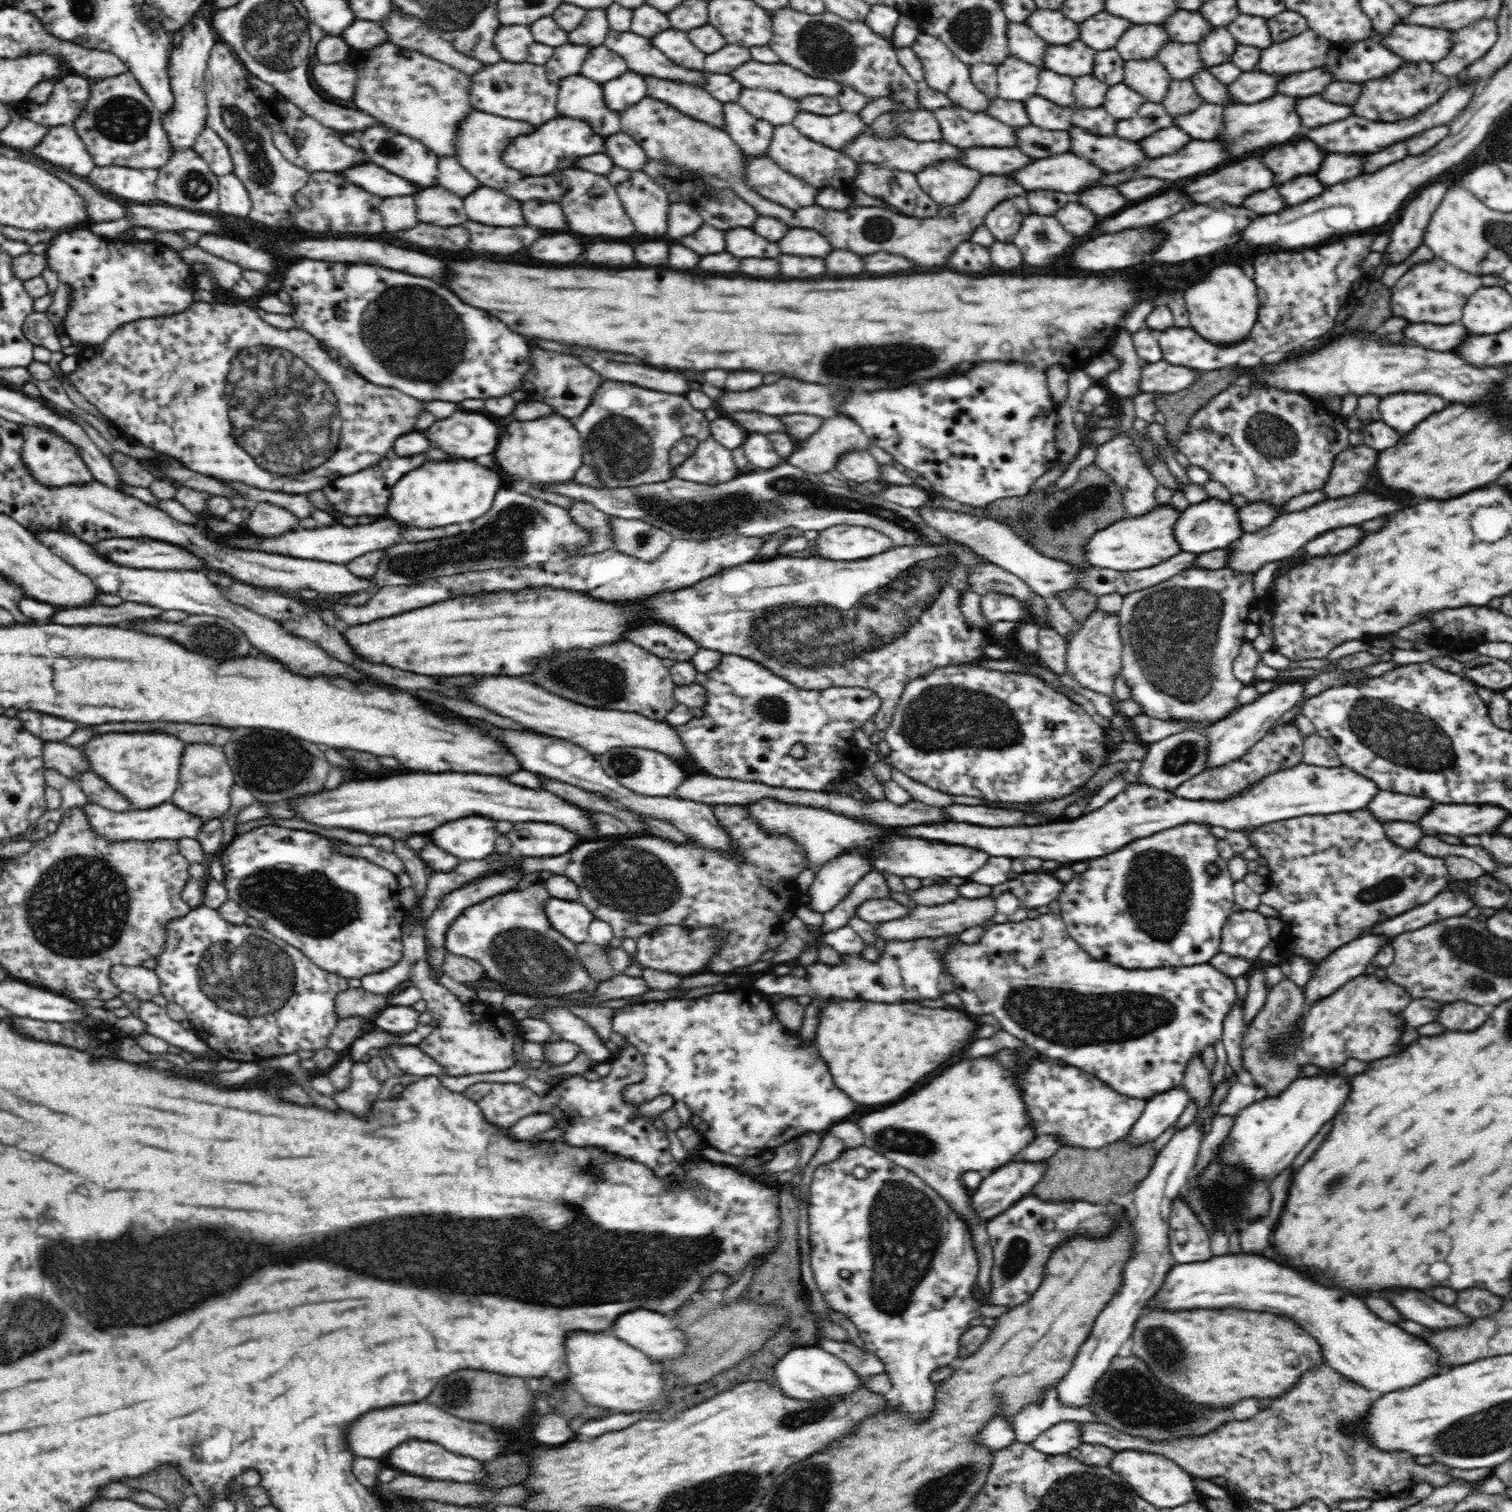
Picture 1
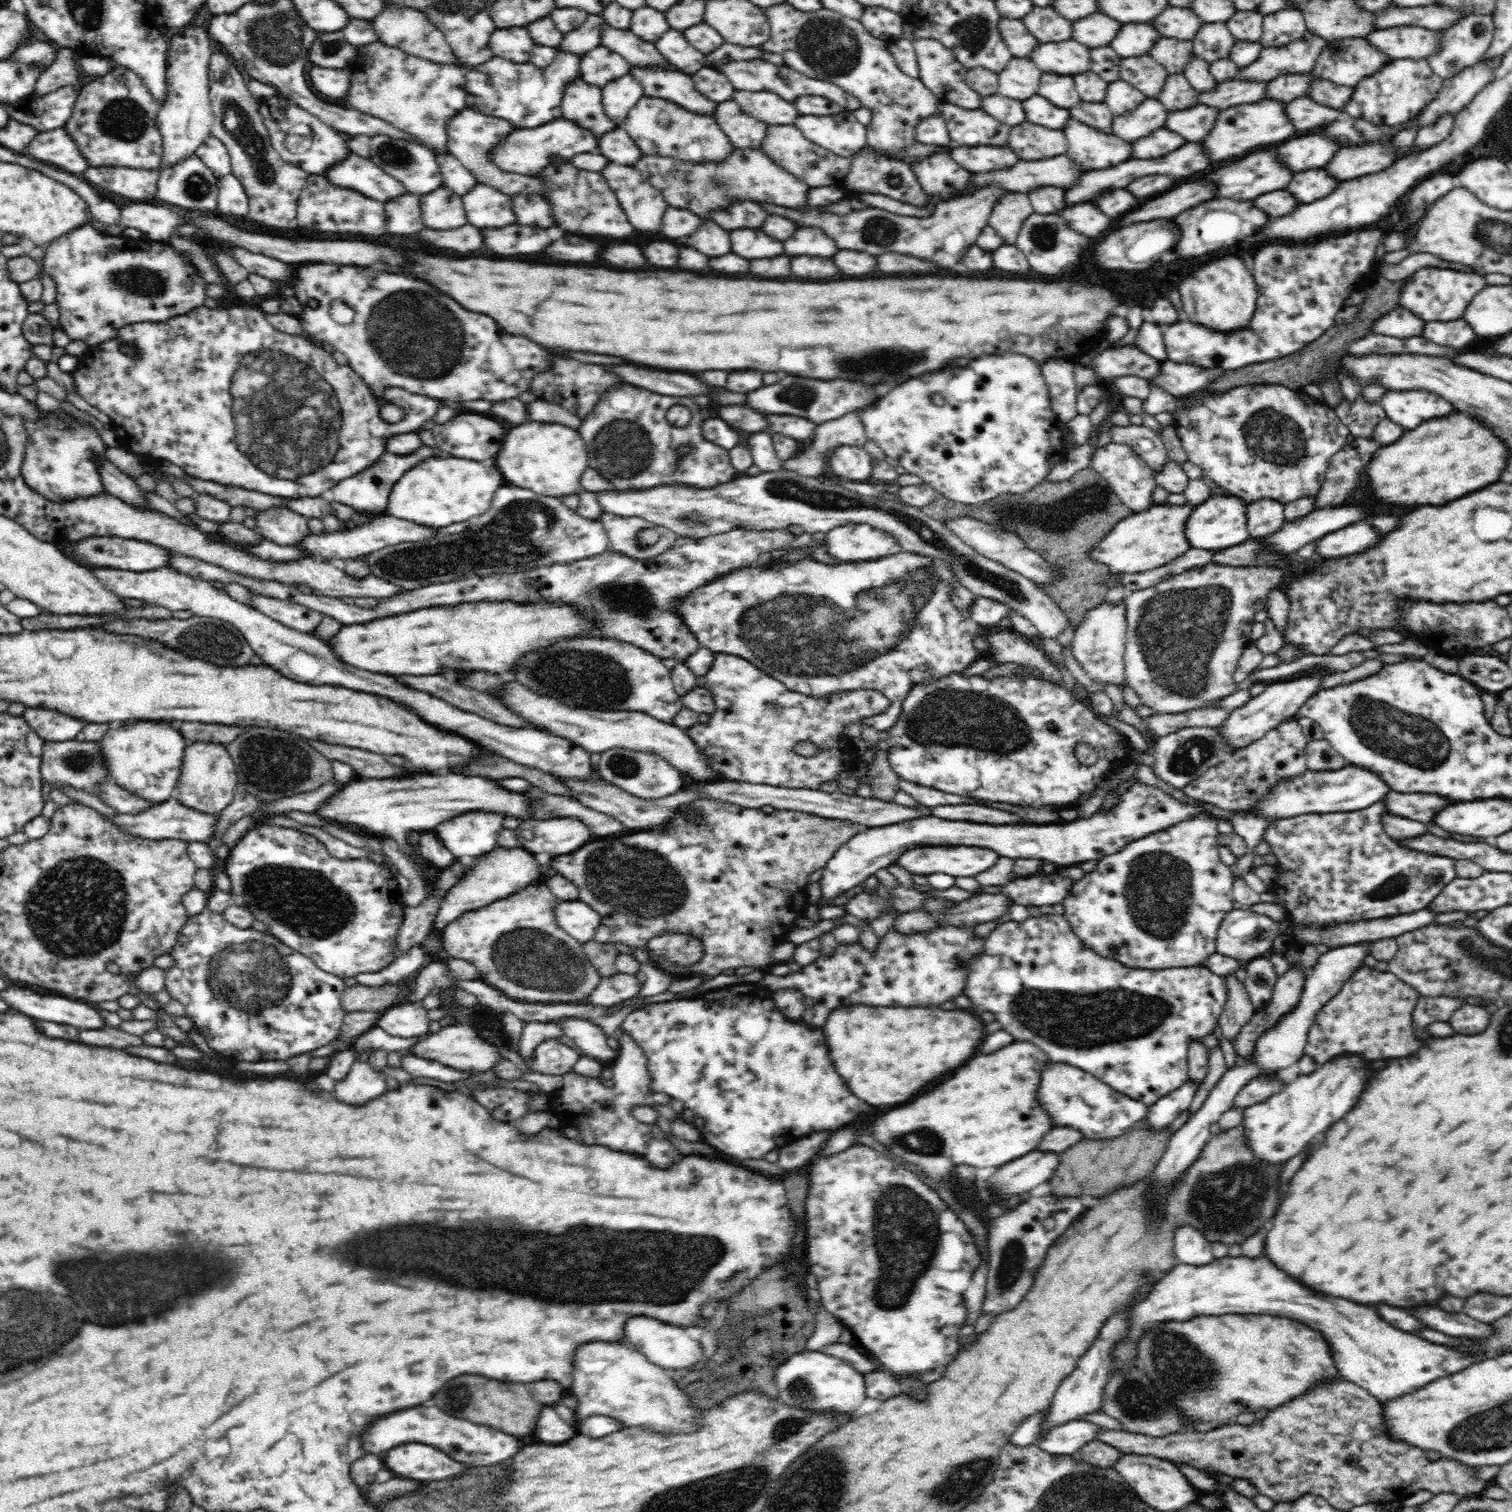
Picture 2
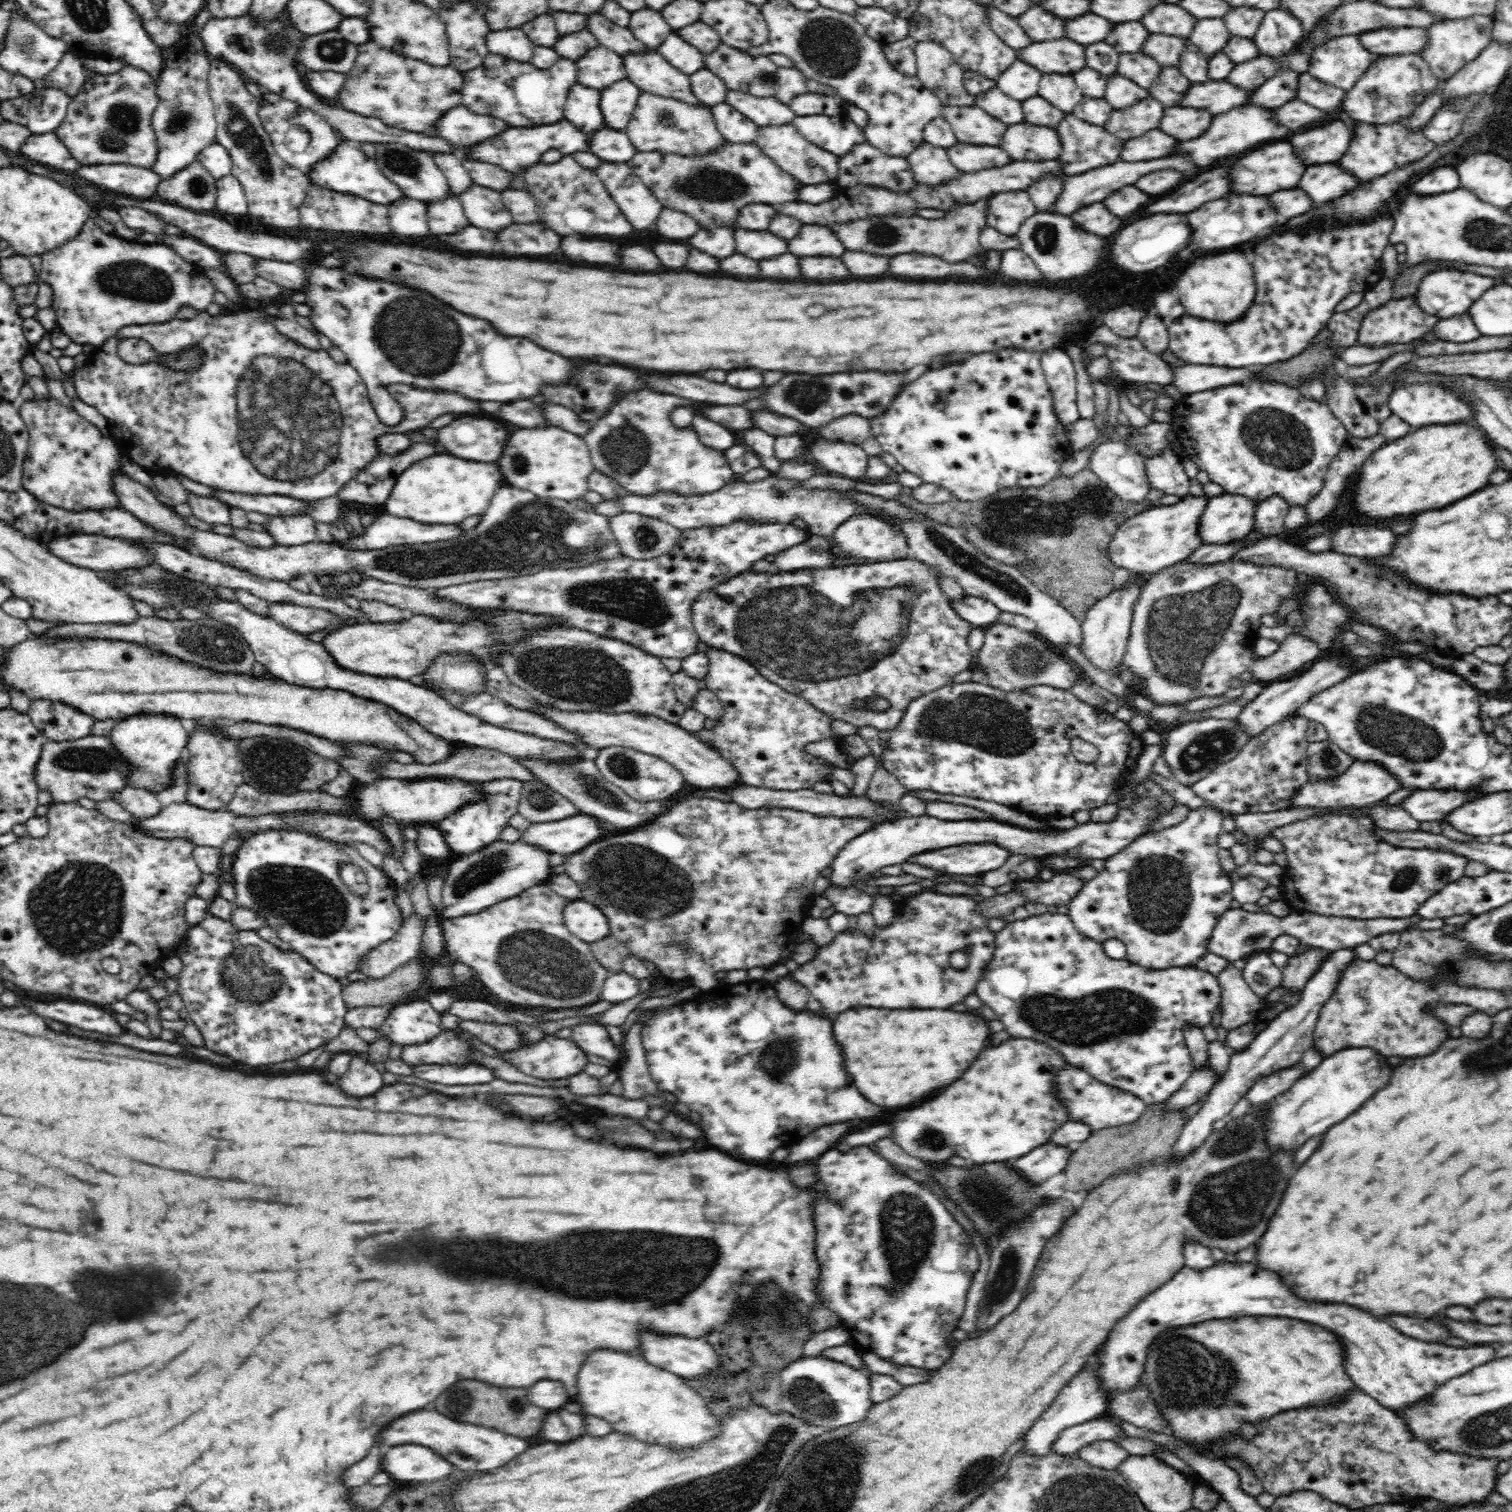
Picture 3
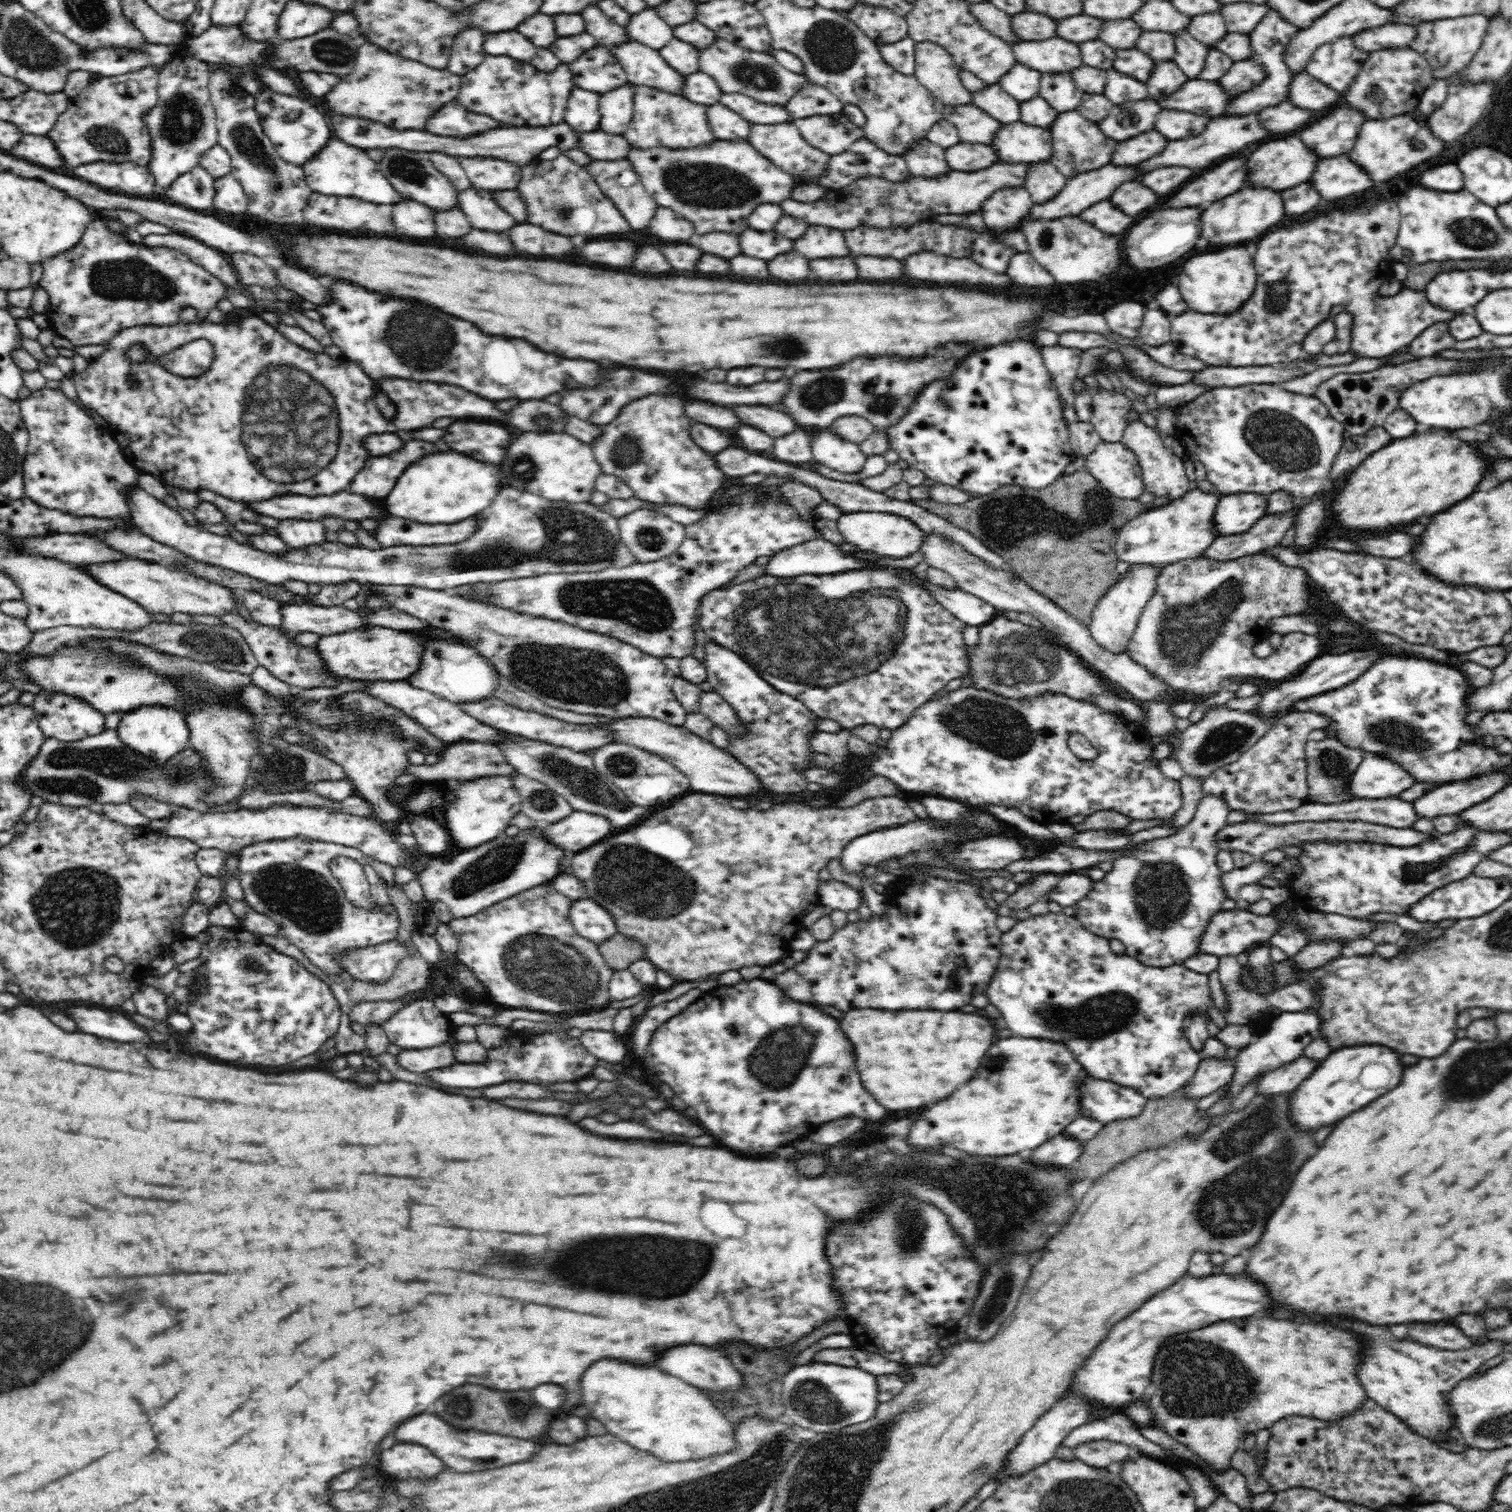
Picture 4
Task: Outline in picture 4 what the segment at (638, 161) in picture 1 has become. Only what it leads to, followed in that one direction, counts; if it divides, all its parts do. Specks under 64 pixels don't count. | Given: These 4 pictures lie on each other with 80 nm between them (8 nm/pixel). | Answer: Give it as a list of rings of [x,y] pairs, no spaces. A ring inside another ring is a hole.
[[[600,128],[578,136],[578,149],[594,161],[627,158],[631,147],[625,136],[608,134]]]

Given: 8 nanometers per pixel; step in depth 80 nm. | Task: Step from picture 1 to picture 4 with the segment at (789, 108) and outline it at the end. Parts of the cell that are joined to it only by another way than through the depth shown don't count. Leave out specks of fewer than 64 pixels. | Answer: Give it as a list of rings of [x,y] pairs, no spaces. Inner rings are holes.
[[[723,93],[719,103],[739,114],[751,124],[776,124],[791,121],[784,106],[772,103],[761,103],[744,94]]]

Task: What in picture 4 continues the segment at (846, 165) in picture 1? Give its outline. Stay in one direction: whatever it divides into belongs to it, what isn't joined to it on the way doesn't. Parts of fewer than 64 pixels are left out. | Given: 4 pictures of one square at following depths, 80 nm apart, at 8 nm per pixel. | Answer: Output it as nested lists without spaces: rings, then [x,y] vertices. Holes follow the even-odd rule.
[[[792,120],[772,125],[751,124],[749,129],[750,132],[748,132],[746,140],[750,145],[784,172],[793,176],[800,176],[803,180],[816,180],[824,172],[824,166],[826,166],[824,162],[828,162],[830,155],[806,144]]]

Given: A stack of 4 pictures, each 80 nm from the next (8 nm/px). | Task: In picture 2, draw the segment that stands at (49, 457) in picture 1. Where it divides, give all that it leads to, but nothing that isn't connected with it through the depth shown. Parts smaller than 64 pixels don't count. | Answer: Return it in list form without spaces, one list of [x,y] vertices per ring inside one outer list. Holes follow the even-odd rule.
[[[48,411],[41,419],[23,424],[28,441],[20,476],[34,493],[60,504],[108,494],[99,473],[100,462],[108,460],[105,456],[108,446],[95,427],[61,411]]]

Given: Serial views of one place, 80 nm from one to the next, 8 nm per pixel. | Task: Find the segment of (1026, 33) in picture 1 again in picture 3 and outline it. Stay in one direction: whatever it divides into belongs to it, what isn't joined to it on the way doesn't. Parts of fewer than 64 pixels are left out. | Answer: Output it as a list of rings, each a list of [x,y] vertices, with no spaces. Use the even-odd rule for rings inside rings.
[[[992,4],[987,6],[987,18],[992,31],[1015,51],[1028,46],[1032,42],[1028,35],[1024,34],[1022,27],[1018,25],[1016,17],[1005,14]]]

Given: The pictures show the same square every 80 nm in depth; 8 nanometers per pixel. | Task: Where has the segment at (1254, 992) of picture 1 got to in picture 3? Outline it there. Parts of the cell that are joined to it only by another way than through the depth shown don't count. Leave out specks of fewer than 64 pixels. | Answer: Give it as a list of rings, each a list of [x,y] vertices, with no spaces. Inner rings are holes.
[[[1259,951],[1245,959],[1243,978],[1258,996],[1266,996],[1270,990],[1282,986],[1284,982],[1282,969],[1274,965],[1266,951]]]

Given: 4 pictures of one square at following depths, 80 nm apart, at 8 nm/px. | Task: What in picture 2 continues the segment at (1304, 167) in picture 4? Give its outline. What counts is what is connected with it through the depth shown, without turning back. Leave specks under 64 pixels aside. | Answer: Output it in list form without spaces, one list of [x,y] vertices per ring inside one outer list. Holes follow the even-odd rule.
[[[1277,145],[1268,150],[1248,153],[1242,156],[1242,160],[1234,162],[1228,168],[1222,168],[1210,176],[1211,180],[1216,182],[1217,198],[1234,198],[1234,200],[1254,200],[1261,194],[1266,194],[1272,190],[1286,189],[1292,182],[1294,172],[1286,168],[1286,164],[1280,160]]]

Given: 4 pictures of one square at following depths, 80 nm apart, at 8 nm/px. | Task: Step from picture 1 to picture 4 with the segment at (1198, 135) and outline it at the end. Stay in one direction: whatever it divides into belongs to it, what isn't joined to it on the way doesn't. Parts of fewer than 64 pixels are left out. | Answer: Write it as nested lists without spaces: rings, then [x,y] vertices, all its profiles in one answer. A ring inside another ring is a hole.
[[[1164,110],[1156,120],[1156,130],[1162,132],[1168,140],[1193,137],[1200,134],[1208,124],[1209,117],[1197,112],[1178,112],[1178,110]]]

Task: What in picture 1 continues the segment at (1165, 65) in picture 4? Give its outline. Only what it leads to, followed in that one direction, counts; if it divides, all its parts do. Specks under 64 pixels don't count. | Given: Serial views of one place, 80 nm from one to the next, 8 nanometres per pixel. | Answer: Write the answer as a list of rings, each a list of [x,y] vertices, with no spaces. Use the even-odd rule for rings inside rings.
[[[1171,80],[1171,86],[1166,90],[1166,96],[1162,104],[1168,110],[1170,116],[1180,116],[1198,108],[1203,102],[1203,98],[1196,92],[1193,84],[1187,80]]]

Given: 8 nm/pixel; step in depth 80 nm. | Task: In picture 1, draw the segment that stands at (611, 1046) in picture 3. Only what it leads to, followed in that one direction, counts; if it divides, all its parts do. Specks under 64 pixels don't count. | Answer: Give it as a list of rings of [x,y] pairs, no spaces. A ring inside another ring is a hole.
[[[566,1007],[551,1008],[543,1014],[543,1019],[553,1032],[560,1034],[563,1040],[576,1044],[595,1063],[612,1059],[610,1050],[600,1041],[594,1028],[590,1028],[585,1020],[573,1015]]]

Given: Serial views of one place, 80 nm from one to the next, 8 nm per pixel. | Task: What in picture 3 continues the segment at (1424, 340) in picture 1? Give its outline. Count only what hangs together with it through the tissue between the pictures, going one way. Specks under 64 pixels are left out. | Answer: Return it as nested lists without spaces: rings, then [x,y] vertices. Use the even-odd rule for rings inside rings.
[[[1470,313],[1440,319],[1433,328],[1435,335],[1446,342],[1468,342],[1481,335]]]

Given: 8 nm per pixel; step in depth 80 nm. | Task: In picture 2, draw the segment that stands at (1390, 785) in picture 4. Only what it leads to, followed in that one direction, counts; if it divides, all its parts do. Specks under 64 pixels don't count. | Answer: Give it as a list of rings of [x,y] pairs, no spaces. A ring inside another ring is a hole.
[[[1348,765],[1335,771],[1312,772],[1307,770],[1300,776],[1280,781],[1267,794],[1267,799],[1252,809],[1253,814],[1270,818],[1290,818],[1303,814],[1328,814],[1335,812],[1354,812],[1368,808],[1382,800],[1391,790],[1390,785],[1376,772]]]

